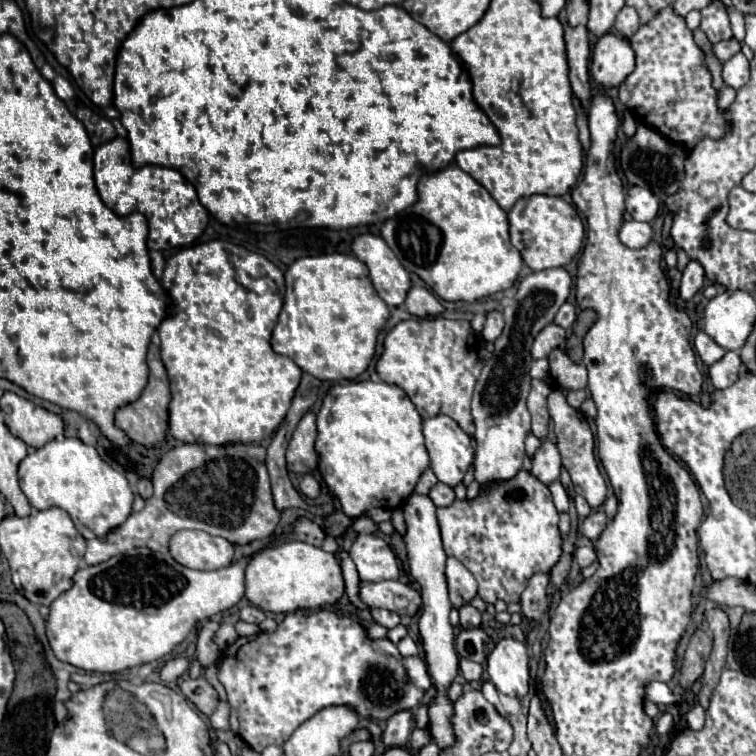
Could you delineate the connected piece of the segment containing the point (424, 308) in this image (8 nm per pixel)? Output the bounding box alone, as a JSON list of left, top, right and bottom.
[405,286,445,318]

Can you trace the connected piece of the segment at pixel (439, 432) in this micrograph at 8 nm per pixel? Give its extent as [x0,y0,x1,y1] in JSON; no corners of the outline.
[423,416,475,488]

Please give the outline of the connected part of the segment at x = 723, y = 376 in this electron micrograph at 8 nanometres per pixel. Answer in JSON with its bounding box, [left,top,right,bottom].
[709,352,741,388]

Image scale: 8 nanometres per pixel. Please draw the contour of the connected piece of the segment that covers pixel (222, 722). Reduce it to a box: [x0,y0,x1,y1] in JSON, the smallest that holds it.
[211,702,229,730]

